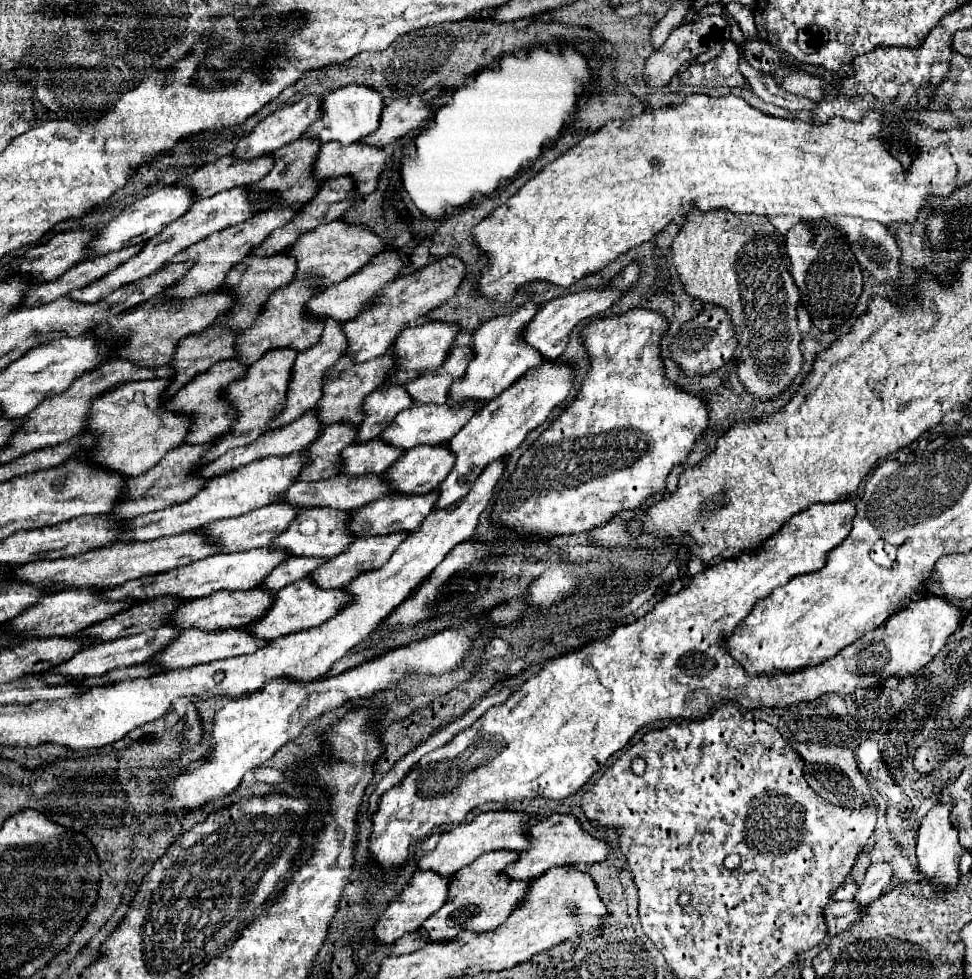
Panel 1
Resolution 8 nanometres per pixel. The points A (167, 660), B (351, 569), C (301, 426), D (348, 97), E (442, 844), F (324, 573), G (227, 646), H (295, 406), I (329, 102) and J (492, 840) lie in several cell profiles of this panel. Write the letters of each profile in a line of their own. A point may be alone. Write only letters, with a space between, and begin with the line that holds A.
A G
B F
C
D I
E J
H

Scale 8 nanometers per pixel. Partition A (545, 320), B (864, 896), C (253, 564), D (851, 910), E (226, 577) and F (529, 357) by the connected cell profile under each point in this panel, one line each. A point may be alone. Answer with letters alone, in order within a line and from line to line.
A
B
C E
D
F

